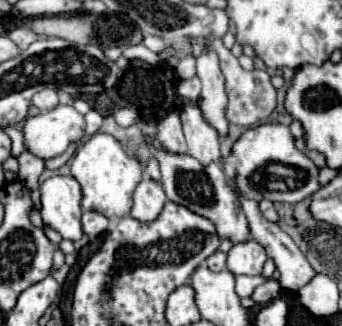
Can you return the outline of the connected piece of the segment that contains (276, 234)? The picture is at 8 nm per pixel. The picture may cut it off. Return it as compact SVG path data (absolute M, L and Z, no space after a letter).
M235 191L235 193L237 193L237 197L239 197L239 201L241 201L241 207L243 207L245 215L247 215L247 221L249 221L253 239L265 247L267 255L275 261L275 267L277 267L277 271L281 273L281 287L291 289L291 291L299 291L301 287L305 287L305 285L317 275L315 269L313 269L313 267L309 265L309 261L305 259L305 255L299 251L299 247L293 243L293 239L291 239L287 233L283 233L283 229L281 229L279 225L269 223L269 221L261 215L257 201L247 199L247 197L241 197L239 191Z

